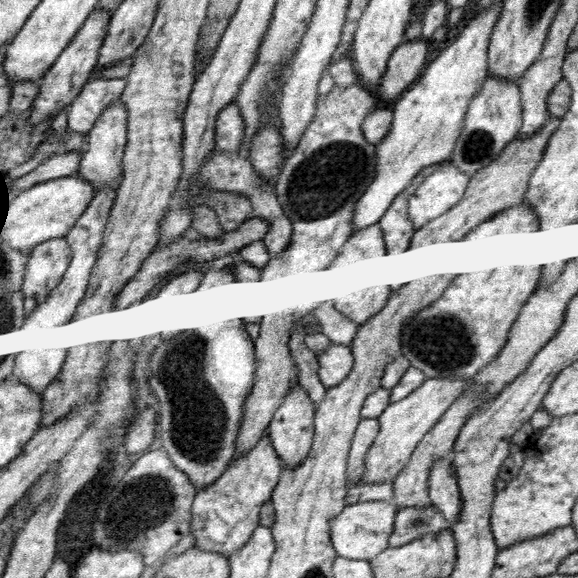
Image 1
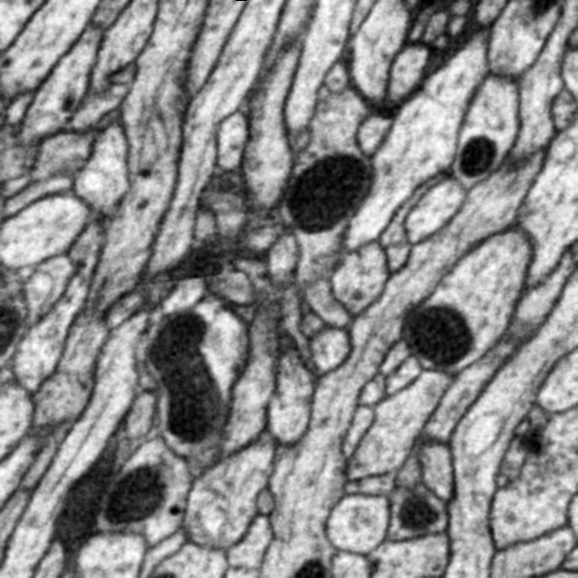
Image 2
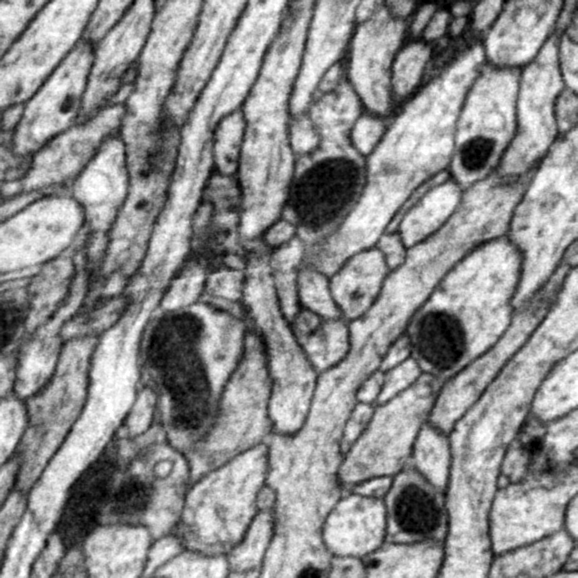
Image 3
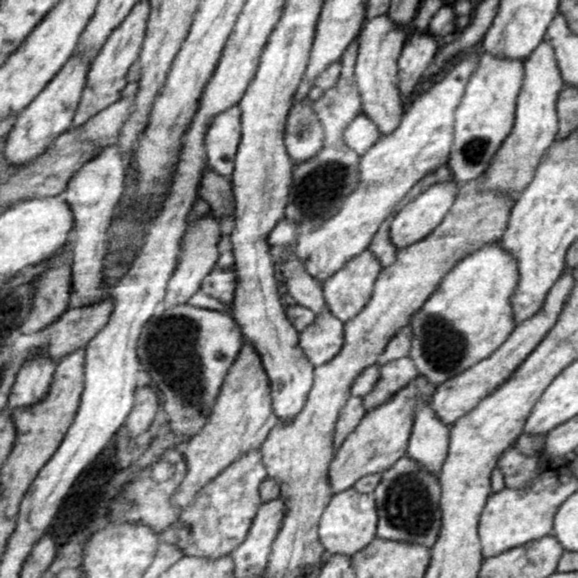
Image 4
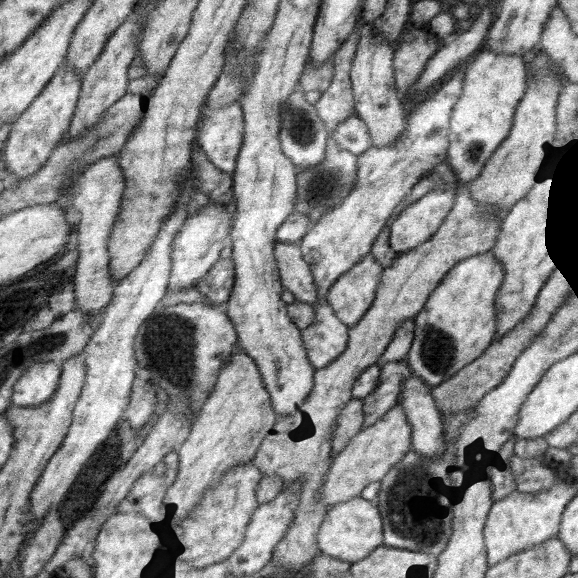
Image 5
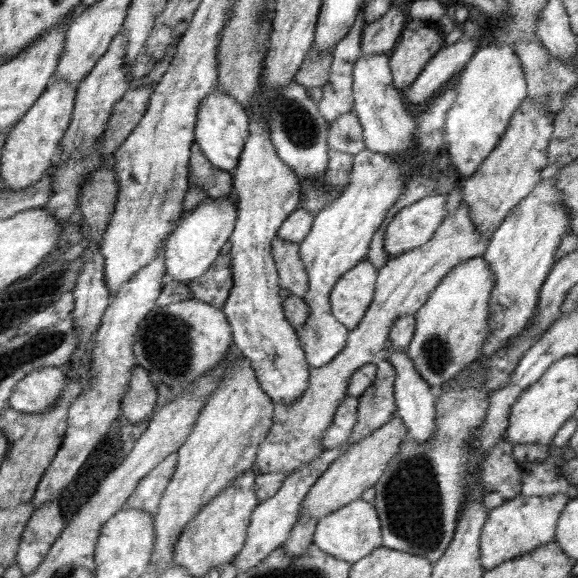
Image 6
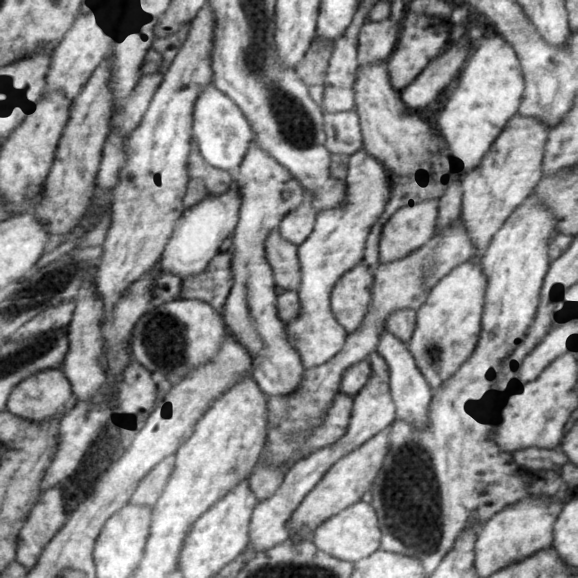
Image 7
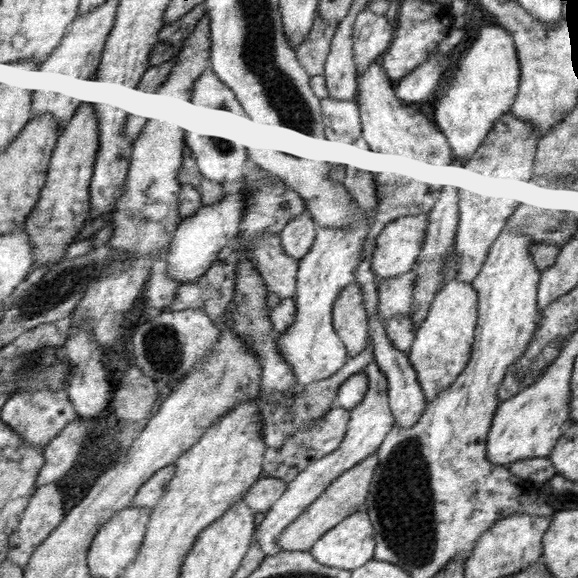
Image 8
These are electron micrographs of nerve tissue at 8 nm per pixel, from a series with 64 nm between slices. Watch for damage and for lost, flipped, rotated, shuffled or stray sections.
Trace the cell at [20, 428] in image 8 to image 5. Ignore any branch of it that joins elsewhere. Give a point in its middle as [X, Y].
[37, 386]

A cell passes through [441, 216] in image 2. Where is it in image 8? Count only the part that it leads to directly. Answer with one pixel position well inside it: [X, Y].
[399, 247]

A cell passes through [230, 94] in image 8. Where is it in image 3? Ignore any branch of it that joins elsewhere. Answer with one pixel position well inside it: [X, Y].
[230, 135]

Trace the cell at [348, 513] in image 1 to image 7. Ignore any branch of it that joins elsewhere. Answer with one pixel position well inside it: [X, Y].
[355, 535]

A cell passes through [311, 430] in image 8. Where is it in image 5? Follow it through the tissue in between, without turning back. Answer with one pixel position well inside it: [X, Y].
[352, 419]

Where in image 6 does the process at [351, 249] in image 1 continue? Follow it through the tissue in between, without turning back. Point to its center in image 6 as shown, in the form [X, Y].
[352, 298]

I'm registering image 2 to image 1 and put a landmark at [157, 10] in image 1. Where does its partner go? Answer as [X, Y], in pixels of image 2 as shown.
[158, 17]

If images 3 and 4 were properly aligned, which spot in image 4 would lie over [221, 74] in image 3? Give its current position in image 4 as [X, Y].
[220, 72]

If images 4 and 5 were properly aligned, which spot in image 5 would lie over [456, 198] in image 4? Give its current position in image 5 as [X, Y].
[457, 200]

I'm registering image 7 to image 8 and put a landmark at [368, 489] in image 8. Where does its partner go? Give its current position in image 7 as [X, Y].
[370, 479]

